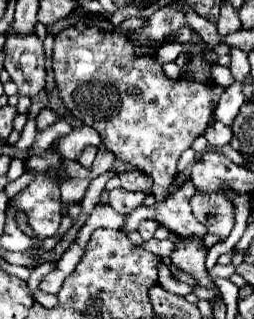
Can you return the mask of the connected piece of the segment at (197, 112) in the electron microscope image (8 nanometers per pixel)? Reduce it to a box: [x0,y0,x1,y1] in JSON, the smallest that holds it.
[53,27,223,203]

